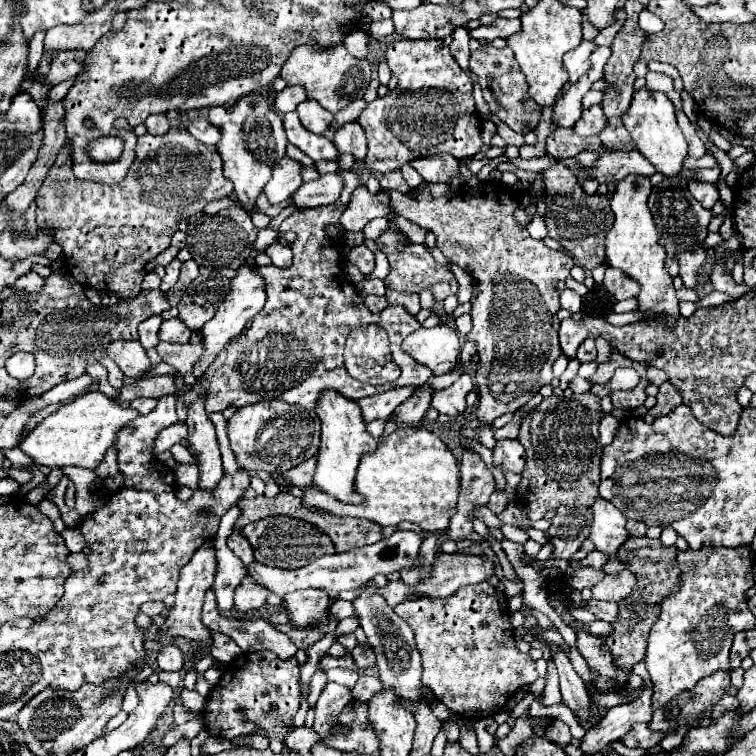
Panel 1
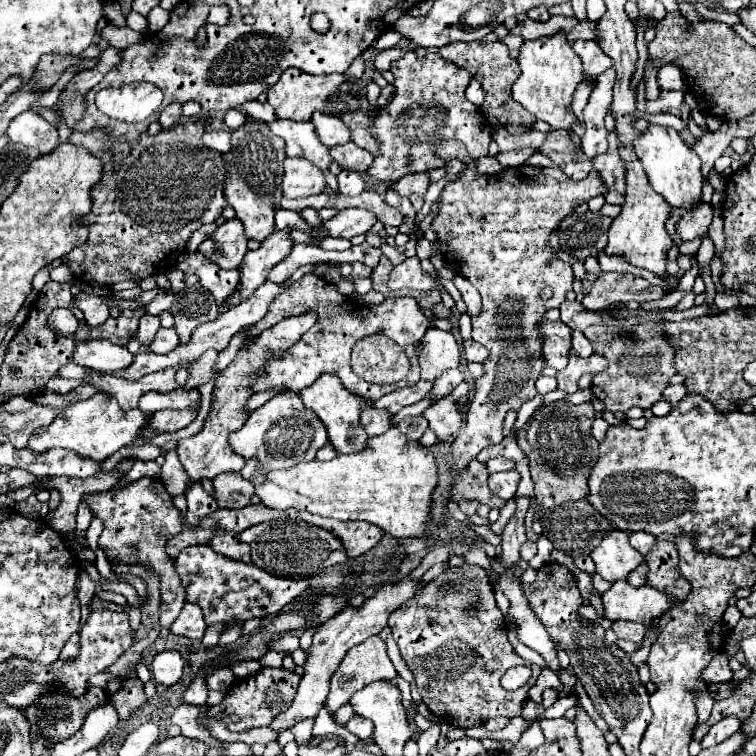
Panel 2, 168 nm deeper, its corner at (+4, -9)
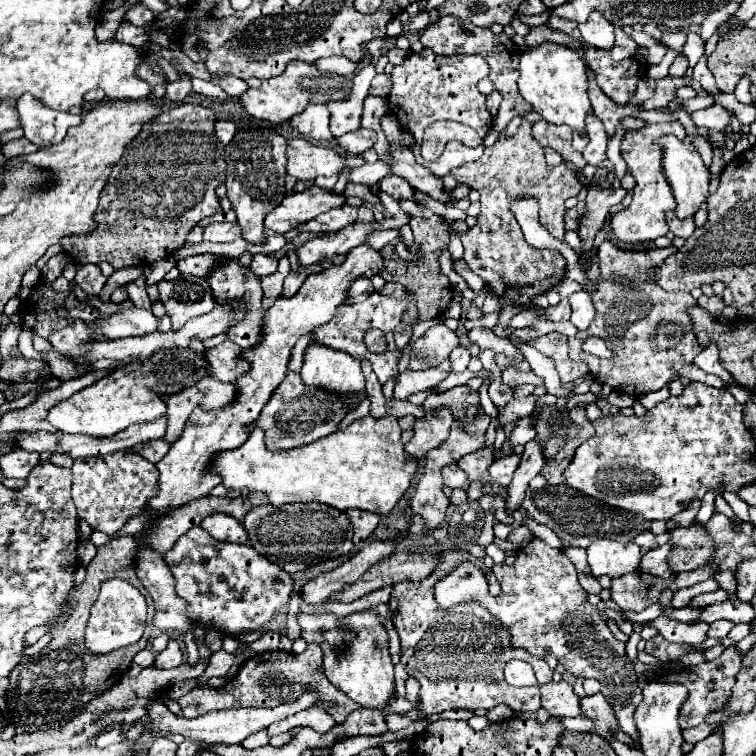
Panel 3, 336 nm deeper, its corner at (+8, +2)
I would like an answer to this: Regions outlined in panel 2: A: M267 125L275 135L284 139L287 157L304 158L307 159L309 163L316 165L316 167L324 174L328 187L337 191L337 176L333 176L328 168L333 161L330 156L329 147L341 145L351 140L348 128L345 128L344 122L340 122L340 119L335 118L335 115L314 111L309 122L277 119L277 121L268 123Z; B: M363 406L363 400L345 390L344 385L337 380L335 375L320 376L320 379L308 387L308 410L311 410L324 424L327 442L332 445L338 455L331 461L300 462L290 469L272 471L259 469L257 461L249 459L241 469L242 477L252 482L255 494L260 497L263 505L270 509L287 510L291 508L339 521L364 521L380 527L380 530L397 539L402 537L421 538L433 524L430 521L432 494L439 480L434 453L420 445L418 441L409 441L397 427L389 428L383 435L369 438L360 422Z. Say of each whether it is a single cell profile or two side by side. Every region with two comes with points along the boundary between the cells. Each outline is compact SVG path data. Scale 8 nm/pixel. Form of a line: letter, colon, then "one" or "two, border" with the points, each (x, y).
A: two, border (309, 121), (312, 125), (312, 131), (328, 148)
B: two, border (369, 438), (362, 450), (338, 454)

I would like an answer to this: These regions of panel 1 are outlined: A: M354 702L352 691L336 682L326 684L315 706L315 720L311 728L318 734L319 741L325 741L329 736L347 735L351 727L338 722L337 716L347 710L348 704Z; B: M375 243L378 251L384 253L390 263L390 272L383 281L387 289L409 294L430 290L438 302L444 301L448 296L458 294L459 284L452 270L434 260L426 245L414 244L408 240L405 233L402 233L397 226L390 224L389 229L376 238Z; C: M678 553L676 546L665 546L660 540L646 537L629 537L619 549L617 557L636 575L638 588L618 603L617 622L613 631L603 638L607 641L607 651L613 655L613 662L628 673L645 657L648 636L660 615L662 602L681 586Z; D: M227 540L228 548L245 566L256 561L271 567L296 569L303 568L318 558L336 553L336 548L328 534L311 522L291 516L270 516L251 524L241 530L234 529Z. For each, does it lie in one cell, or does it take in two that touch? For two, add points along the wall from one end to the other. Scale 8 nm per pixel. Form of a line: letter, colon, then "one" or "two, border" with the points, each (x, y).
A: one
B: one
C: one
D: two, border (241, 530), (240, 532), (251, 546), (255, 560)

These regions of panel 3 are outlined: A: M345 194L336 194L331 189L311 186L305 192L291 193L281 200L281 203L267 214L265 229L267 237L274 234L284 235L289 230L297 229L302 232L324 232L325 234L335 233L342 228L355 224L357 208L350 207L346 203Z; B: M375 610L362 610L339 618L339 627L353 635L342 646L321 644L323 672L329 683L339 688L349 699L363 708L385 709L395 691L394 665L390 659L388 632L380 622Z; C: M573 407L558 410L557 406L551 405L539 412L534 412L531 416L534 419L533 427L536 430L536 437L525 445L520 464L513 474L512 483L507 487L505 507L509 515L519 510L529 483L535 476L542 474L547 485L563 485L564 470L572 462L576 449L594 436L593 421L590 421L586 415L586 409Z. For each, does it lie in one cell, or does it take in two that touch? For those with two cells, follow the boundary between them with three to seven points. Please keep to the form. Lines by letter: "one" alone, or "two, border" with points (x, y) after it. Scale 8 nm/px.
A: two, border (346, 205), (315, 215), (298, 224), (296, 228)
B: one
C: two, border (536, 436), (542, 443), (545, 457), (541, 473)

